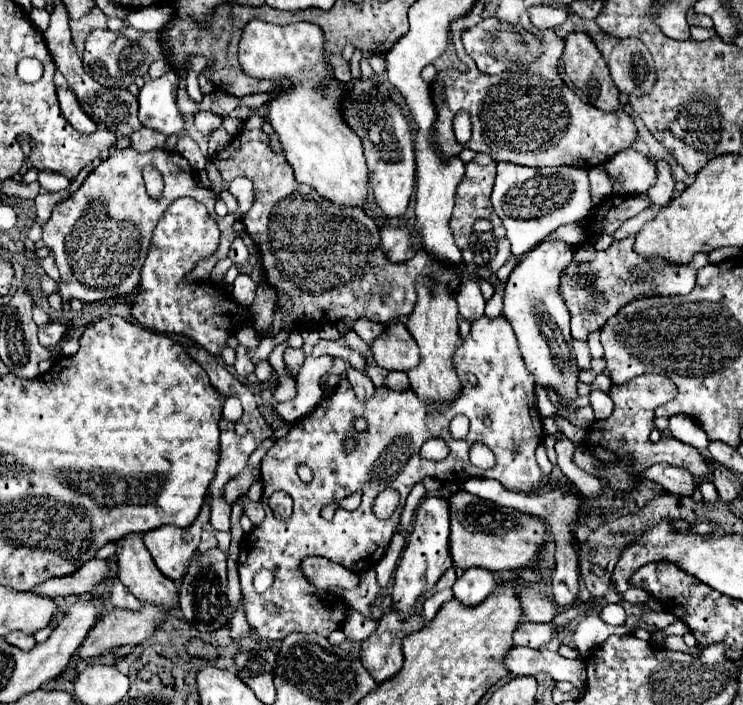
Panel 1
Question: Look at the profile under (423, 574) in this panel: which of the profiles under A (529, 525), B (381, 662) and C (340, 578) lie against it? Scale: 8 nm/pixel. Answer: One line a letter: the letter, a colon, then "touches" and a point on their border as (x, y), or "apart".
A: touches (450, 532)
B: touches (401, 614)
C: apart

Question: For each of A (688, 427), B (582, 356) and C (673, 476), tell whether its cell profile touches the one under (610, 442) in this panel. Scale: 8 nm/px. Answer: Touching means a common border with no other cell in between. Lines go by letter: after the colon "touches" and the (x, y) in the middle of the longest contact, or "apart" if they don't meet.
A: touches (685, 443)
B: apart
C: touches (669, 465)

